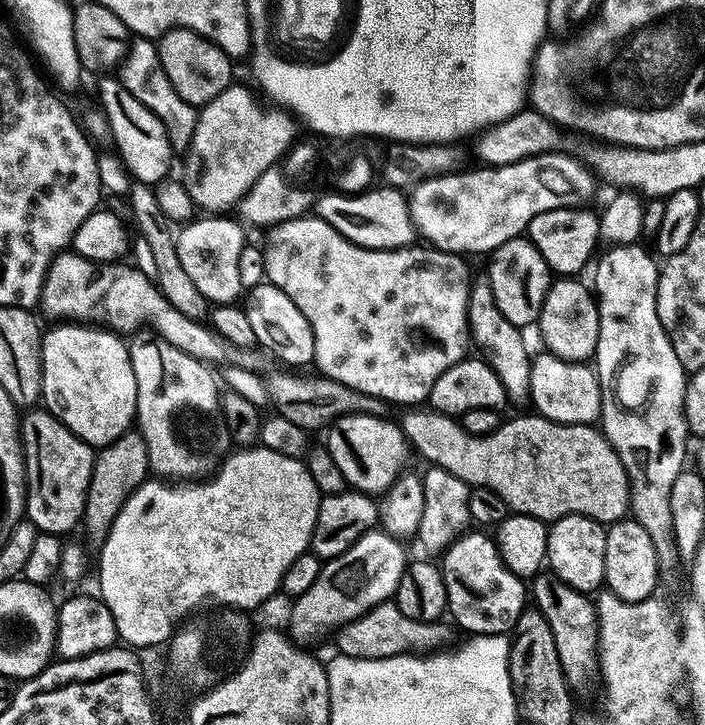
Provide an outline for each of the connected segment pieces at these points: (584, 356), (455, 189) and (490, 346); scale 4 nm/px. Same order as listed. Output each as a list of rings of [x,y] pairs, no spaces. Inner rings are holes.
[[[580,278],[553,279],[540,311],[539,328],[543,347],[553,356],[577,362],[591,361],[596,354],[600,329],[600,305],[596,303],[593,289],[589,285],[587,288]]]
[[[550,152],[543,156],[527,156],[524,160],[519,160],[513,164],[497,164],[495,166],[476,166],[473,172],[453,171],[451,174],[436,175],[427,180],[420,181],[411,189],[408,196],[408,208],[412,211],[412,220],[416,223],[416,229],[421,237],[425,236],[427,243],[434,248],[441,248],[443,252],[454,252],[457,254],[469,254],[468,252],[484,252],[491,254],[495,248],[502,246],[502,242],[510,242],[517,239],[527,229],[528,223],[532,221],[534,210],[545,212],[551,208],[557,207],[556,192],[560,192],[564,188],[564,184],[569,184],[576,192],[581,192],[582,195],[588,196],[592,192],[592,180],[594,176],[591,171],[575,155],[561,154],[559,152]]]
[[[487,278],[480,280],[473,279],[468,289],[468,327],[471,335],[478,343],[485,348],[488,365],[498,374],[502,386],[508,391],[509,397],[527,397],[530,386],[530,370],[532,361],[528,344],[524,341],[525,333],[519,328],[515,328],[510,322],[506,322],[506,317],[502,315],[502,310],[494,302],[494,290],[490,290],[490,282]]]

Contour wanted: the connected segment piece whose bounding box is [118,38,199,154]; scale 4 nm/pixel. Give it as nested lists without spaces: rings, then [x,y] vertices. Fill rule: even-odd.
[[[148,38],[137,39],[134,47],[128,53],[128,59],[121,65],[118,76],[126,86],[126,90],[130,90],[130,94],[134,94],[166,126],[167,137],[170,138],[173,153],[185,153],[192,144],[199,113],[192,104],[182,99],[174,90],[166,72],[162,70],[156,44]]]

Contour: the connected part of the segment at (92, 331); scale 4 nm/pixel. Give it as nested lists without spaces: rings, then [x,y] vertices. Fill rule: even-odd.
[[[60,322],[57,328],[52,328],[43,333],[42,343],[40,345],[40,357],[42,358],[42,404],[47,411],[65,424],[71,432],[82,442],[92,445],[93,449],[104,448],[110,442],[114,442],[122,433],[129,431],[133,427],[136,418],[136,379],[134,378],[134,366],[130,362],[128,353],[128,344],[125,343],[117,333],[109,330],[107,327],[87,328],[84,322]]]

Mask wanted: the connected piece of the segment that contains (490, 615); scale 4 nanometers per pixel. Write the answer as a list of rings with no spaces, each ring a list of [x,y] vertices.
[[[472,531],[458,537],[442,553],[448,612],[456,619],[457,626],[465,628],[472,636],[503,636],[515,629],[524,612],[526,584],[502,562],[491,535],[483,536],[480,533],[483,531]]]

